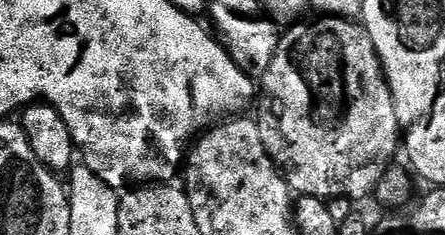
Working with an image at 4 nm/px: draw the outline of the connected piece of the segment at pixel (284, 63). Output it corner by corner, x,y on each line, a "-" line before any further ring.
315,16
312,22
303,22
304,20
296,21
294,24
288,25
286,29
282,31
281,37
277,45
270,51
269,57
271,57
271,63
266,66
262,71
263,74
263,86
261,82
261,89
257,94
257,107
259,106
259,118
257,117
257,125
259,128
259,140
263,145
263,151
267,154
268,158
275,163
278,171
282,174
283,179
287,181
288,186
291,187
292,191
296,195
305,198
322,198
324,200
332,200
331,198
367,198
371,193
374,192
375,186
377,190
377,185
380,183
381,177
384,175
385,170
379,167
379,161
387,162
395,154
395,149
400,149
401,146
401,131
399,128
399,121
397,120
395,109
393,108
391,100
391,91
387,87
386,79
383,77
382,67
379,65
379,58
375,55
375,49
373,48
371,42
367,39
367,33
363,31
362,25
356,24
354,21
348,20
346,18
332,18
330,16

